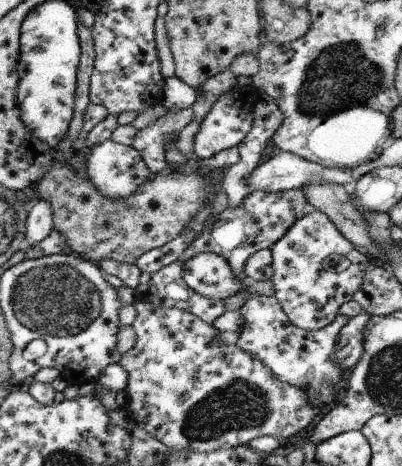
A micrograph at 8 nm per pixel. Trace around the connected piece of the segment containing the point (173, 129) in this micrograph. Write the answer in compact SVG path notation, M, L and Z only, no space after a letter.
M191 109L167 112L144 129L137 130L133 137L132 149L142 158L151 176L166 172L164 151L192 119Z

